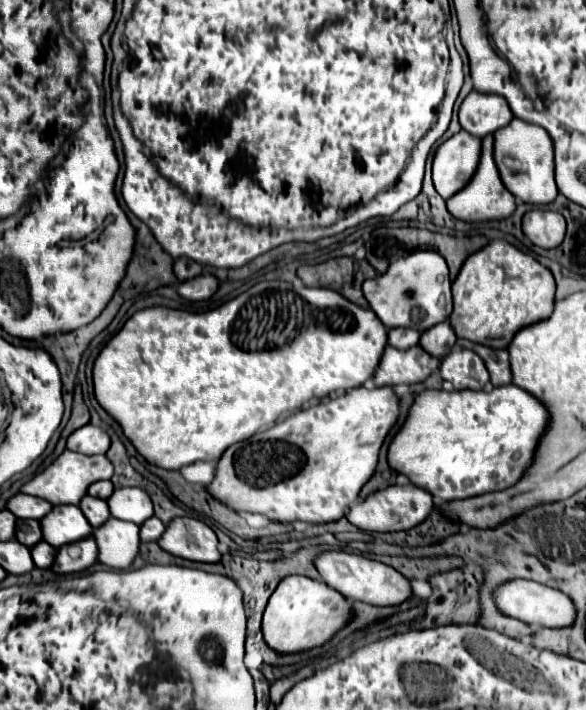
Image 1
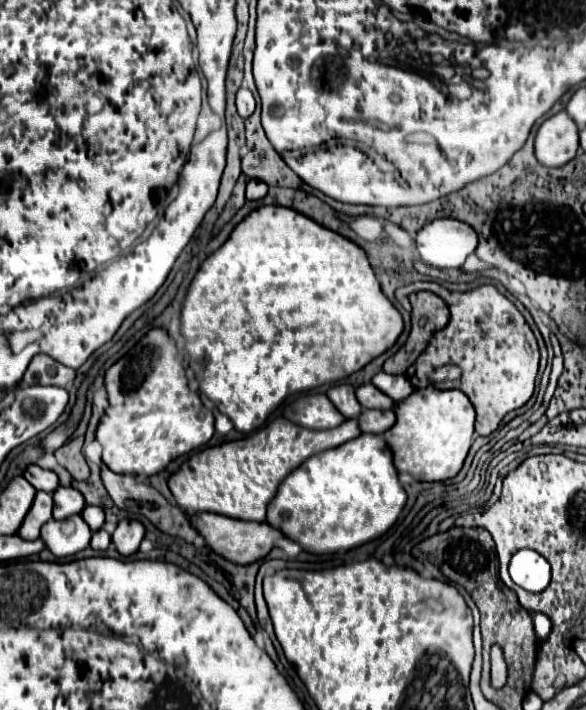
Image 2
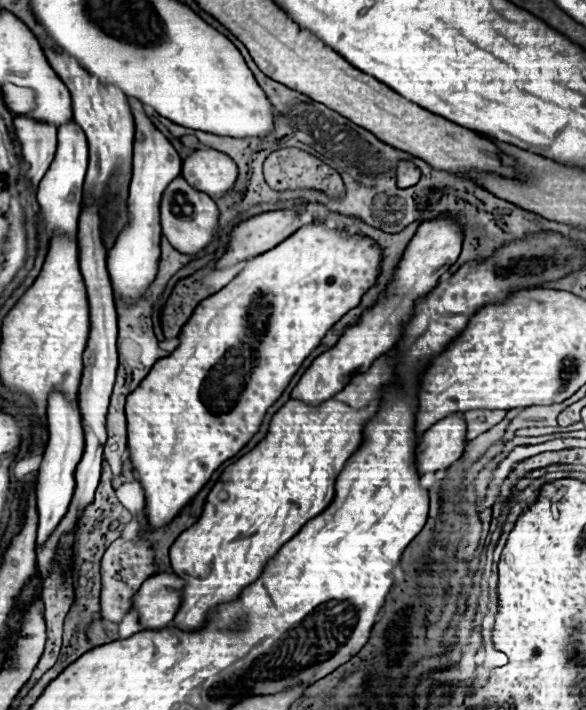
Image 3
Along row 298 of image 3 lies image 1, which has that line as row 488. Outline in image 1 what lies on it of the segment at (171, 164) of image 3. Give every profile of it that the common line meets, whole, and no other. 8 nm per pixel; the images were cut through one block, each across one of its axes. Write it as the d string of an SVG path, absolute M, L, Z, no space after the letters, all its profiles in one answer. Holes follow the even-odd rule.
M118 488L106 502L114 518L136 522L138 526L154 514L150 496L140 488Z

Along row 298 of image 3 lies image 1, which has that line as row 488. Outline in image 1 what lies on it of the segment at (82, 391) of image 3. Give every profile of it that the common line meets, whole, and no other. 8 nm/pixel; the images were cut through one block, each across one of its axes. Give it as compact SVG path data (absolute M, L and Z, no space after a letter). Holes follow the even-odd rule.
M102 480L102 482L94 482L90 488L88 488L88 494L90 496L96 496L96 498L102 498L102 500L106 500L106 498L110 498L110 494L114 492L114 488L112 488L112 482L110 480Z

